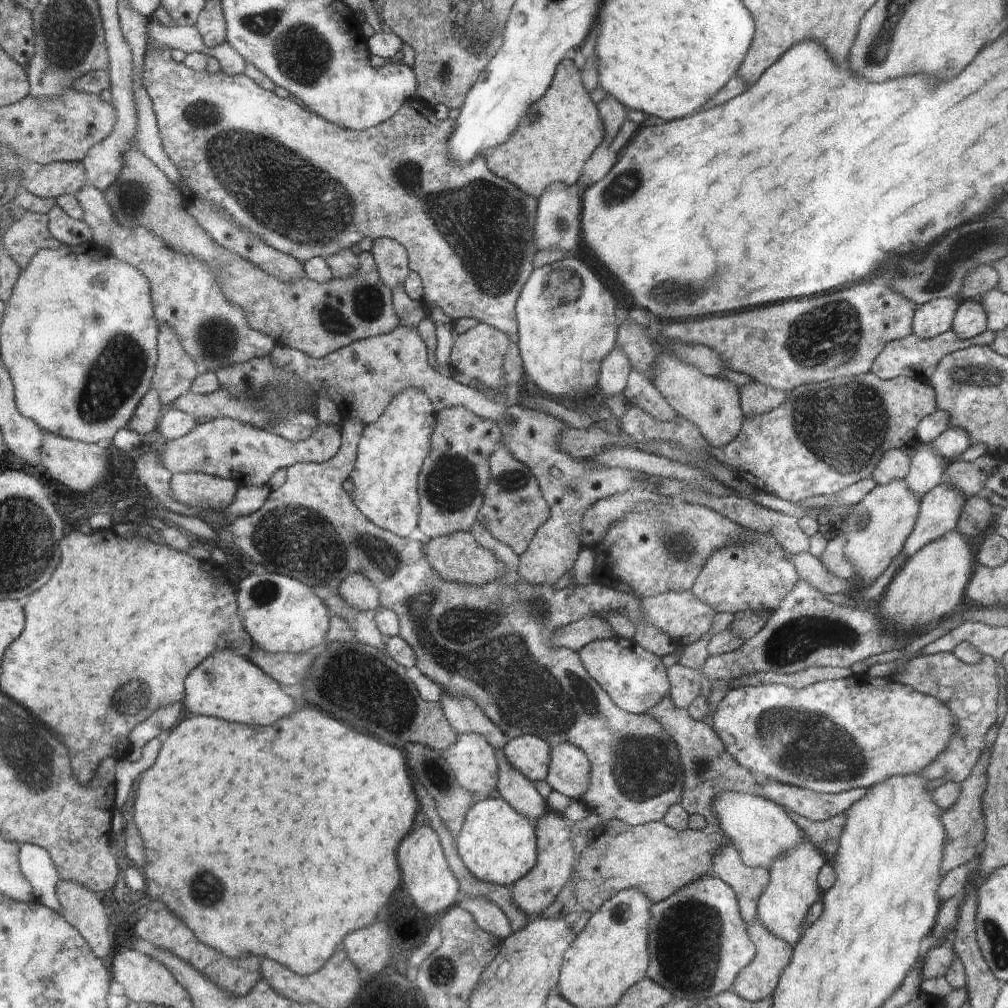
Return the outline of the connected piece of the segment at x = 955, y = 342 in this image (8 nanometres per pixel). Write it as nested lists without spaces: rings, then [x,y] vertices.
[[[946,331],[931,339],[921,339],[916,335],[908,335],[901,339],[890,341],[878,354],[877,359],[873,362],[870,372],[874,373],[878,378],[893,379],[899,376],[914,377],[915,379],[927,382],[928,377],[934,372],[938,361],[947,354],[967,349],[974,345],[990,345],[997,338],[994,331],[984,331],[982,334],[976,335],[971,339],[963,339],[956,336],[954,332]]]

